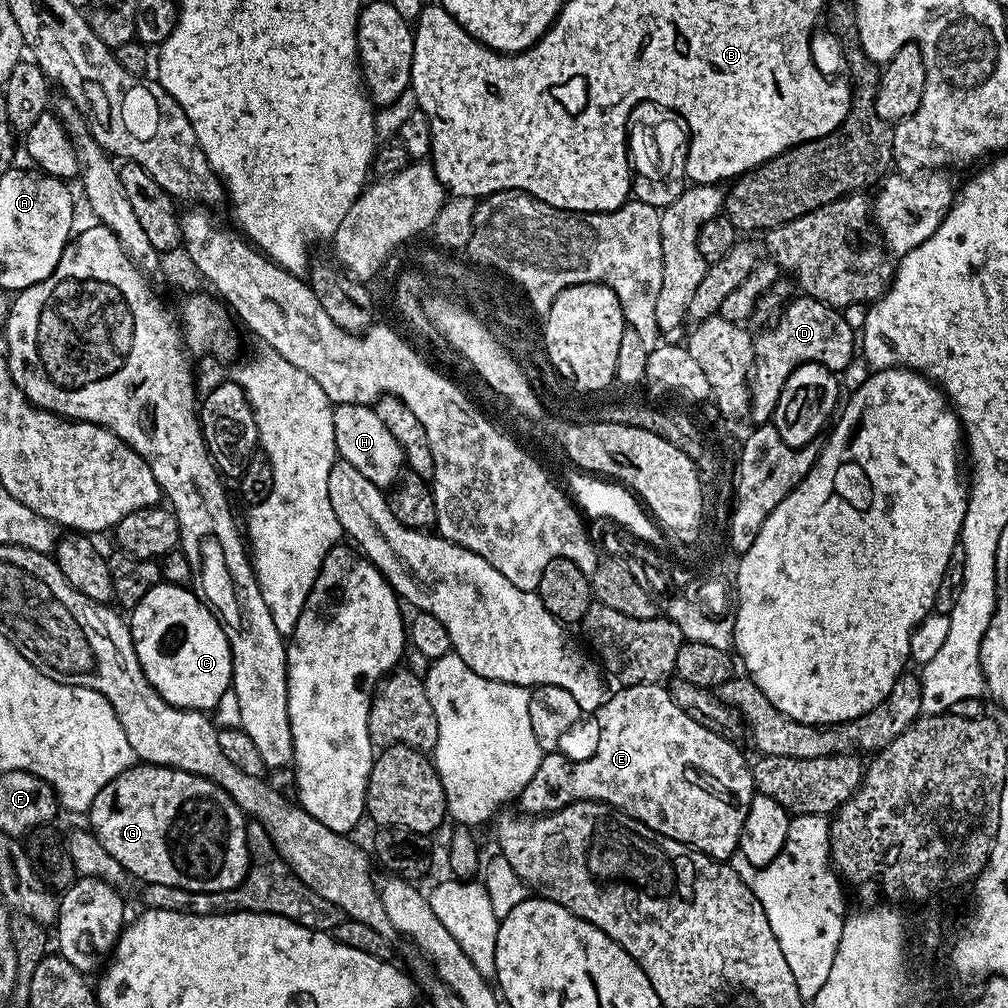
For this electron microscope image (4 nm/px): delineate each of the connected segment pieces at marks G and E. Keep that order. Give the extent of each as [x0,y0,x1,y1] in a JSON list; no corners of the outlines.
[[86,762,250,892],[529,682,750,862]]

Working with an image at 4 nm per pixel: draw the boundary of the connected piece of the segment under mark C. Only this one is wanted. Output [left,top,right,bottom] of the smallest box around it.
[130,582,232,710]

